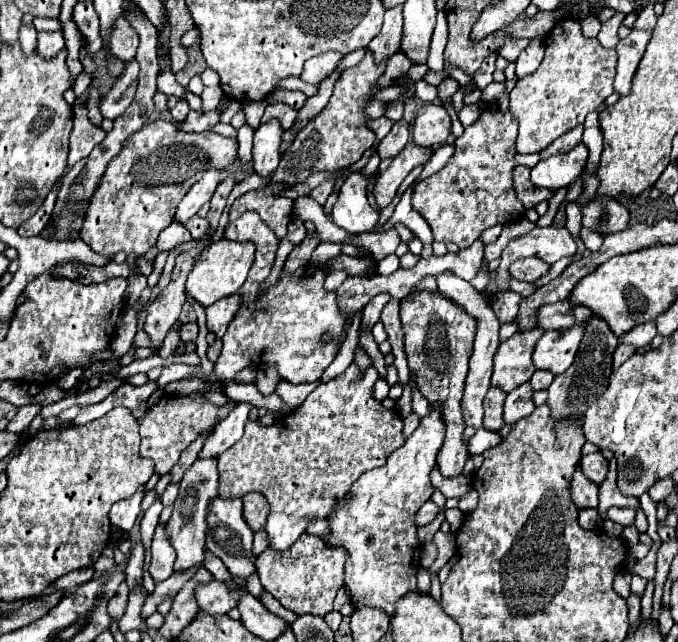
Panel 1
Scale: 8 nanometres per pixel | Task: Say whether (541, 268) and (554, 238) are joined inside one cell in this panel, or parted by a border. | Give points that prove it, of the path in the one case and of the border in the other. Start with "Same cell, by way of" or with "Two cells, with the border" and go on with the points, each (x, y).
Two cells, with the border (511, 278), (509, 274), (510, 265), (518, 259), (538, 257), (538, 259), (549, 263), (551, 266)

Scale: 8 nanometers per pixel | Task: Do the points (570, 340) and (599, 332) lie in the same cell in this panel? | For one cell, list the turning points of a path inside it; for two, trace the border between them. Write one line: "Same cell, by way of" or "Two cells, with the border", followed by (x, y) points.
Two cells, with the border (555, 376), (565, 373), (574, 364), (575, 358), (577, 357), (580, 348), (580, 343), (582, 342), (582, 337), (584, 336), (583, 326)

